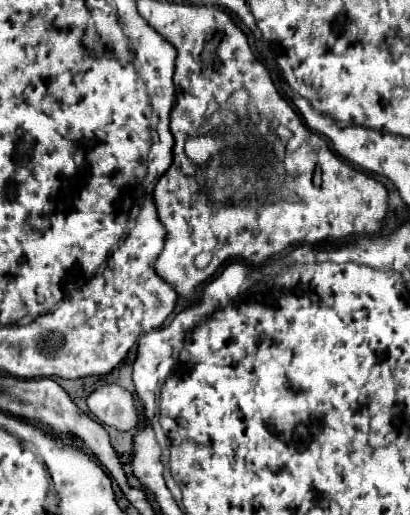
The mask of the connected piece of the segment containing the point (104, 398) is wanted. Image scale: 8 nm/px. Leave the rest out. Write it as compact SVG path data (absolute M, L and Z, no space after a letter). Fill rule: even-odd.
M109 384L105 388L97 388L89 398L87 406L91 414L107 426L113 426L121 432L135 430L139 426L139 410L135 406L135 398L129 390Z

